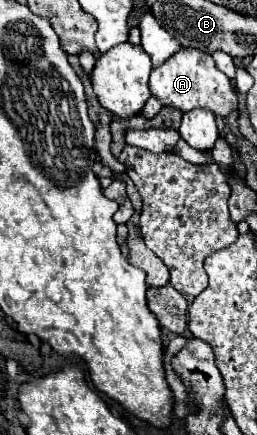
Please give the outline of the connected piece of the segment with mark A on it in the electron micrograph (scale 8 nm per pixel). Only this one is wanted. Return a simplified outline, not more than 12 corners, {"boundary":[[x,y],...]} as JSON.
{"boundary":[[182,48],[152,68],[150,92],[180,112],[238,106],[208,52]]}

